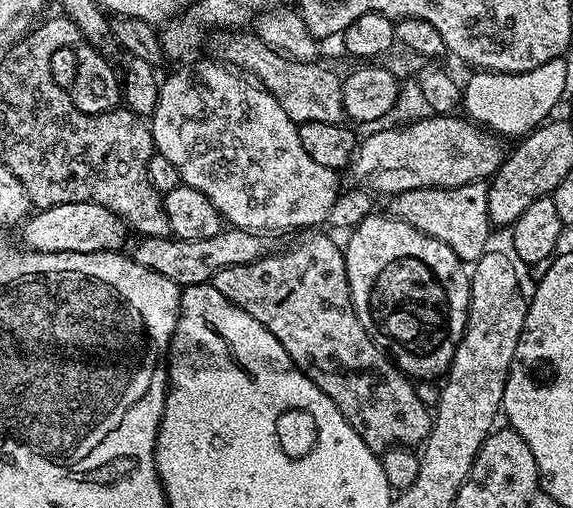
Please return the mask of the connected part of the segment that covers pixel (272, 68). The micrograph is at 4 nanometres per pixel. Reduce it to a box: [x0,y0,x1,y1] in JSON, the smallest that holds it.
[215,31,345,125]

